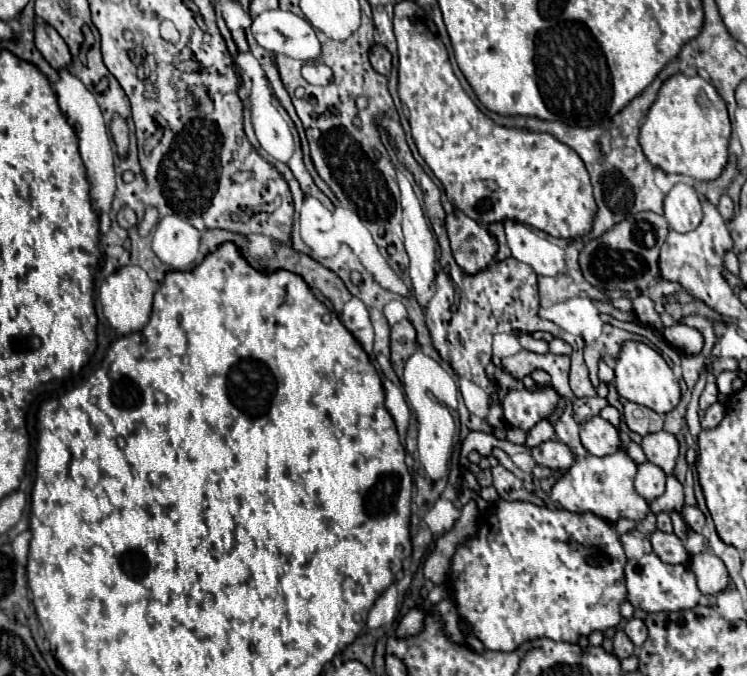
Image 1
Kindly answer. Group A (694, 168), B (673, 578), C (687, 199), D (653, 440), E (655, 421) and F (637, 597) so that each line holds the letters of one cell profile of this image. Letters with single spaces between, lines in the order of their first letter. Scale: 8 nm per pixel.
A
B F
C
D
E

